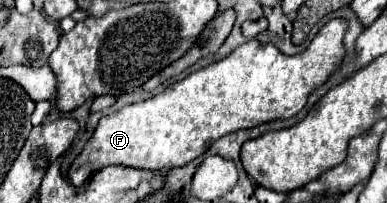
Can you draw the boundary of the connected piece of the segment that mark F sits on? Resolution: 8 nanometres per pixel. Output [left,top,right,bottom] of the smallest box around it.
[69,19,345,187]

